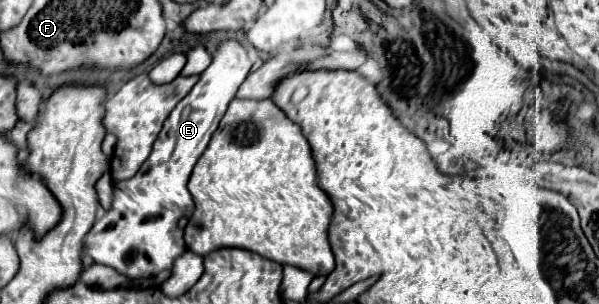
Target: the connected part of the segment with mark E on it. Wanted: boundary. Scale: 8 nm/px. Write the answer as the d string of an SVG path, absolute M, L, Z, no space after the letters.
M224 41L218 45L210 67L164 121L152 153L140 171L132 179L114 183L112 207L88 231L84 253L88 253L96 263L108 265L130 279L154 277L164 269L172 269L176 257L186 251L184 233L178 227L178 221L182 217L190 217L196 209L188 191L192 169L208 147L212 133L218 129L228 103L236 97L236 91L246 79L250 67L252 59L238 41Z

